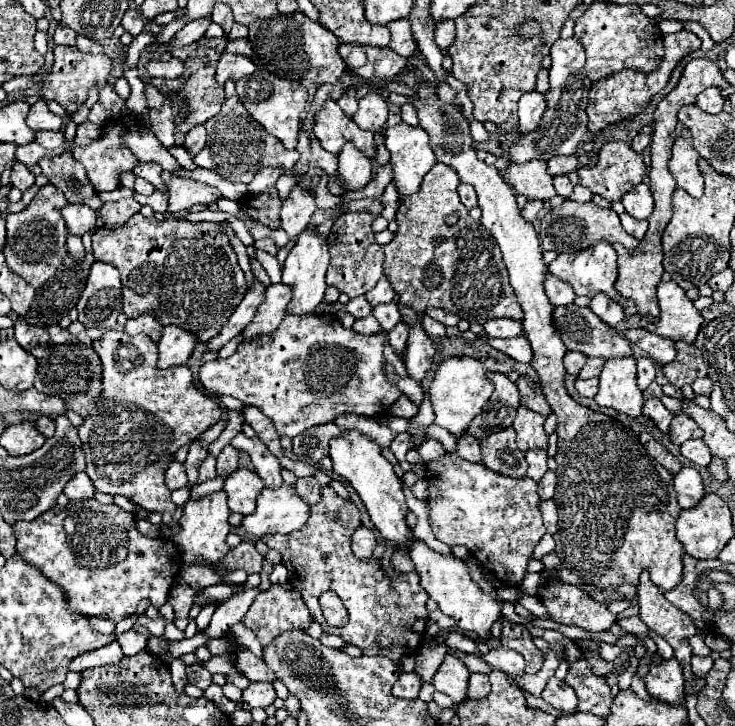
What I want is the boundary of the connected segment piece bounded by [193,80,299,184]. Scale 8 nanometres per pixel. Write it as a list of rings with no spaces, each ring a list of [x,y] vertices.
[[[227,80],[225,84],[225,104],[217,116],[205,122],[207,128],[207,142],[205,148],[193,158],[193,162],[201,168],[217,172],[221,178],[231,180],[231,182],[245,182],[249,184],[253,176],[267,168],[293,168],[295,162],[299,160],[297,150],[287,150],[275,136],[267,134],[245,110],[243,104],[239,104],[237,92],[235,92],[235,82]]]

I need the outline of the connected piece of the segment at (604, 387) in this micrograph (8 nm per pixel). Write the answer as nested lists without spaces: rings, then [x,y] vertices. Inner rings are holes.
[[[633,356],[607,360],[599,380],[601,384],[595,396],[595,402],[599,406],[609,406],[633,418],[643,414],[643,392],[637,388],[637,382],[635,382]]]

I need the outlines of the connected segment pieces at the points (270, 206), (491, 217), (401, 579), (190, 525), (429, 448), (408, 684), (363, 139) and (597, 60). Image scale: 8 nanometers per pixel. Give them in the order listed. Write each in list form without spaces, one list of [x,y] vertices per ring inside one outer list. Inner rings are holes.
[[[275,188],[267,190],[267,192],[259,192],[253,194],[249,192],[243,200],[241,200],[241,208],[251,208],[251,218],[269,226],[269,228],[279,228],[279,208],[281,208],[281,200],[279,194],[275,192]]]
[[[423,84],[419,88],[419,98],[411,98],[409,102],[419,112],[419,126],[431,136],[431,148],[437,162],[453,168],[459,180],[471,184],[477,192],[479,208],[483,212],[479,220],[497,240],[509,270],[511,286],[525,312],[523,330],[533,348],[531,366],[539,376],[545,400],[559,416],[559,448],[555,456],[559,468],[553,496],[559,508],[559,530],[553,536],[557,556],[583,584],[599,588],[621,584],[637,586],[641,570],[649,570],[653,584],[663,590],[675,588],[683,576],[683,546],[675,538],[675,520],[681,508],[673,490],[673,476],[647,456],[645,446],[633,430],[627,430],[627,426],[611,416],[581,406],[569,396],[565,390],[567,372],[563,366],[567,348],[553,326],[553,306],[543,288],[547,266],[533,224],[521,216],[515,192],[499,176],[497,168],[477,160],[477,154],[471,148],[469,124],[457,106],[441,102],[431,84]]]
[[[331,486],[323,488],[321,502],[311,506],[311,516],[305,528],[291,534],[263,536],[265,544],[283,556],[283,566],[289,570],[289,586],[295,588],[307,604],[311,618],[321,624],[325,632],[341,636],[347,644],[361,648],[367,656],[387,656],[401,666],[403,656],[411,656],[425,638],[427,592],[419,584],[415,572],[391,578],[383,572],[381,558],[359,560],[351,552],[351,534],[359,526],[359,510],[351,500],[343,500]],[[333,590],[349,612],[349,622],[343,628],[333,628],[323,620],[319,596]]]
[[[223,490],[203,496],[203,498],[195,498],[195,500],[191,498],[183,506],[183,516],[179,520],[181,530],[177,536],[173,536],[173,544],[183,554],[185,564],[197,564],[197,558],[205,558],[207,564],[213,568],[229,552],[229,546],[225,542],[231,528],[231,524],[227,522],[229,514],[231,510],[227,508],[227,494]]]
[[[425,440],[425,444],[421,446],[421,448],[417,448],[417,452],[421,454],[421,460],[427,464],[427,462],[431,462],[431,460],[441,460],[443,458],[443,454],[447,454],[447,450],[443,448],[443,444],[441,442],[437,442],[437,440]]]
[[[401,672],[401,676],[399,676],[399,680],[395,682],[395,686],[393,686],[393,696],[395,698],[401,698],[401,700],[415,700],[417,696],[419,696],[419,688],[421,688],[421,678],[419,678],[419,674],[415,674],[415,672],[411,672],[411,674],[405,674],[405,672]]]
[[[327,100],[327,104],[315,112],[315,124],[313,134],[321,142],[321,146],[331,152],[339,154],[343,144],[353,142],[365,156],[375,156],[375,144],[373,134],[361,130],[353,118],[349,118],[335,100]]]
[[[593,2],[581,18],[575,22],[575,36],[583,42],[587,52],[585,74],[591,82],[603,80],[605,76],[623,68],[651,72],[659,66],[663,56],[663,34],[657,28],[657,20],[643,16],[637,4],[611,4]]]

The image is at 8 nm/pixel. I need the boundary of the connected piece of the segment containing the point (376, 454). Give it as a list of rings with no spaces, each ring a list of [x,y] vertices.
[[[343,430],[341,436],[331,440],[331,460],[333,460],[333,472],[343,476],[361,496],[371,516],[371,522],[381,532],[381,536],[387,542],[407,550],[409,528],[405,524],[405,516],[407,516],[405,494],[399,476],[393,472],[393,466],[383,458],[381,446],[375,440],[371,440],[367,434],[361,434],[359,430]]]

